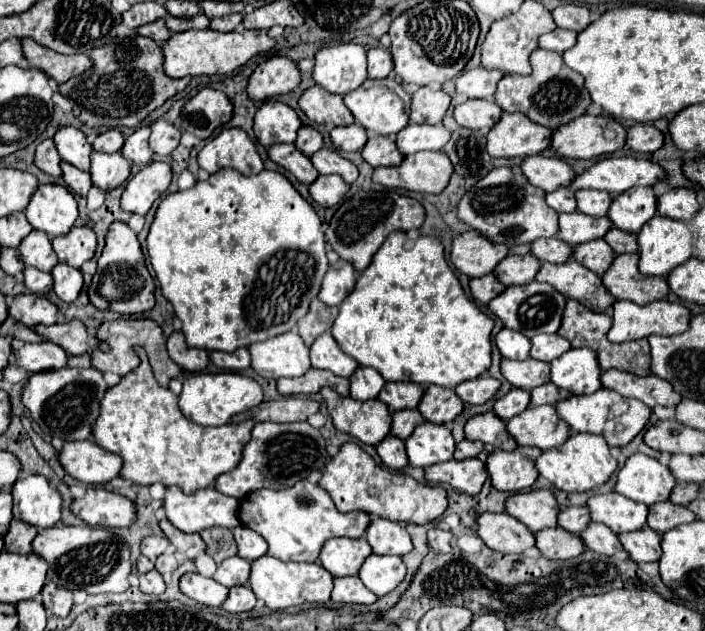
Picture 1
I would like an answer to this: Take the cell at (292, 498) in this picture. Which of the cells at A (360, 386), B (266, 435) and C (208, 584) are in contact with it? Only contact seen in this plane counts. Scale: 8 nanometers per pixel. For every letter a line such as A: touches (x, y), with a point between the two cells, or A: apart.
A: apart
B: touches (275, 488)
C: apart

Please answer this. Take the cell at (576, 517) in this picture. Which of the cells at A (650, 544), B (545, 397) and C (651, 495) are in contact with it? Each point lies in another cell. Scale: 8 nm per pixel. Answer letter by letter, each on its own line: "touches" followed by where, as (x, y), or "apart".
A: apart
B: apart
C: apart

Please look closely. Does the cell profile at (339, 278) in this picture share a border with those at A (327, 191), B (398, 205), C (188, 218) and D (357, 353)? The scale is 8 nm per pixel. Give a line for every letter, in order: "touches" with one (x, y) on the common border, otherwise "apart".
A: apart
B: touches (350, 264)
C: touches (322, 280)
D: touches (352, 291)

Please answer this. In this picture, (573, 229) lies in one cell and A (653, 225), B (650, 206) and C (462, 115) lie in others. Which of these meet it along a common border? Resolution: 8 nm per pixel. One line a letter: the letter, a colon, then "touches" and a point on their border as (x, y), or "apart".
A: apart
B: touches (610, 220)
C: apart

